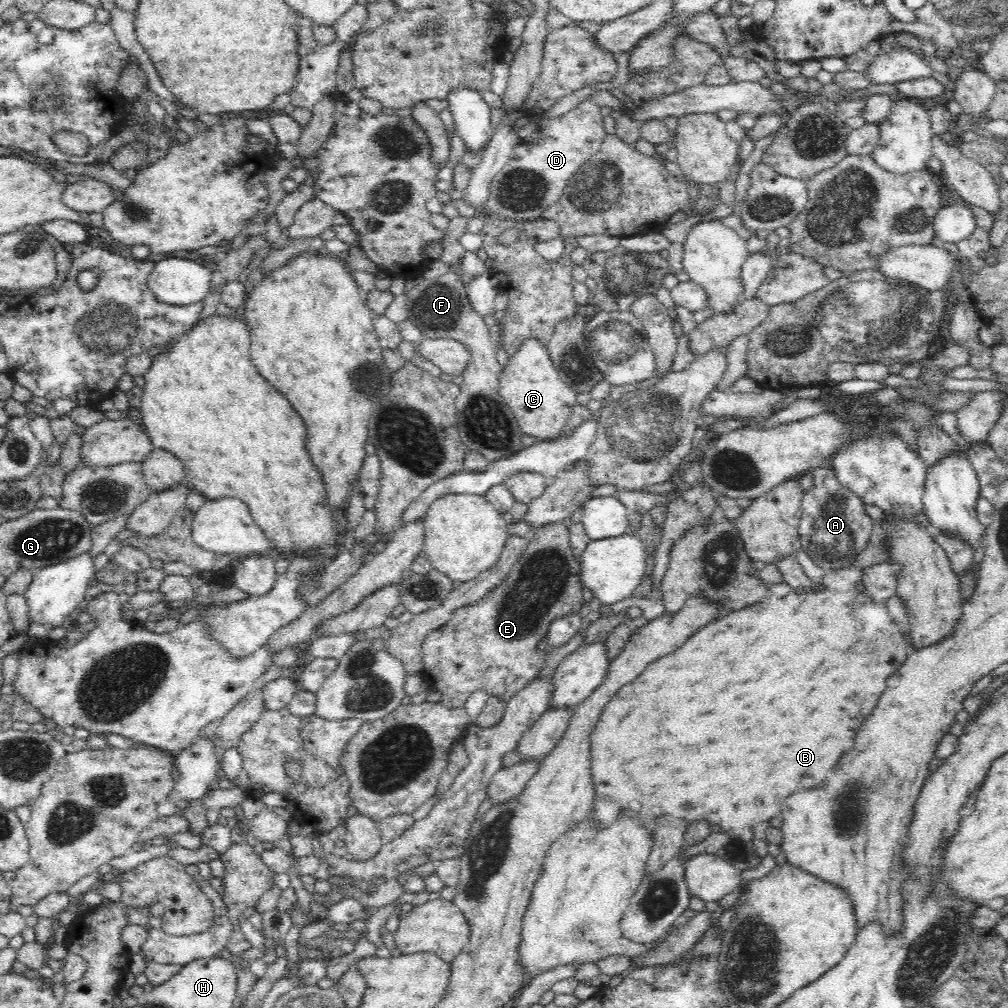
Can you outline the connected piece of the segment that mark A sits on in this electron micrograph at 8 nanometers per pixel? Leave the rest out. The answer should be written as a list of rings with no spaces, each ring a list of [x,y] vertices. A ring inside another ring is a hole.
[[[827,464],[815,467],[812,472],[814,484],[804,493],[801,502],[800,550],[825,571],[838,571],[849,567],[869,545],[875,520],[866,513],[862,500],[837,482],[834,470]]]

